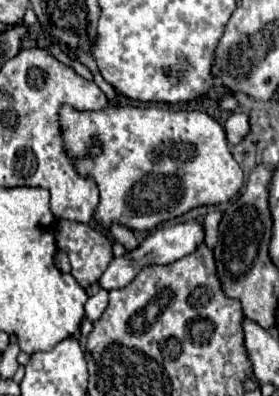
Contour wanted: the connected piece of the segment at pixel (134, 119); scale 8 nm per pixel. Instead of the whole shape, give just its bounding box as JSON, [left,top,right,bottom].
[60,106,244,232]

